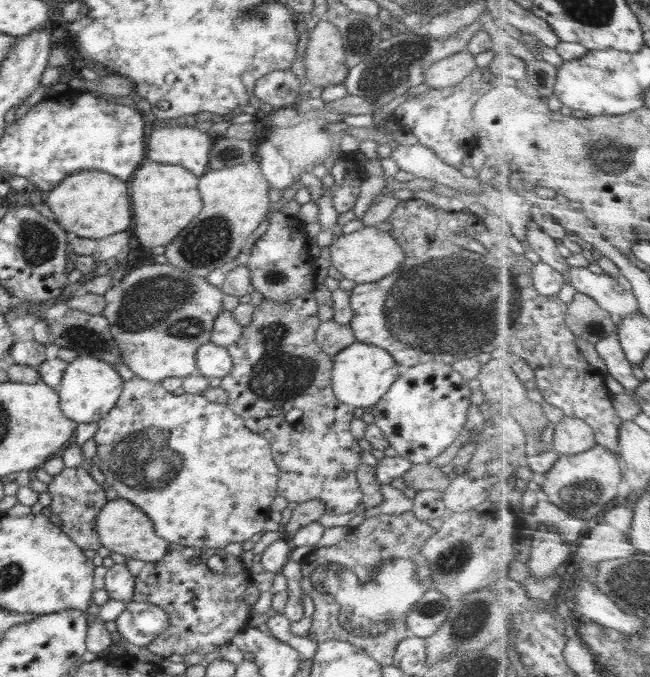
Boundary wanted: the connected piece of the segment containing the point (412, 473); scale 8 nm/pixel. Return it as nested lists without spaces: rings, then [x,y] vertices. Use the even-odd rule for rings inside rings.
[[[432,463],[414,464],[402,478],[406,486],[416,492],[422,490],[443,492],[451,482],[451,478]]]

